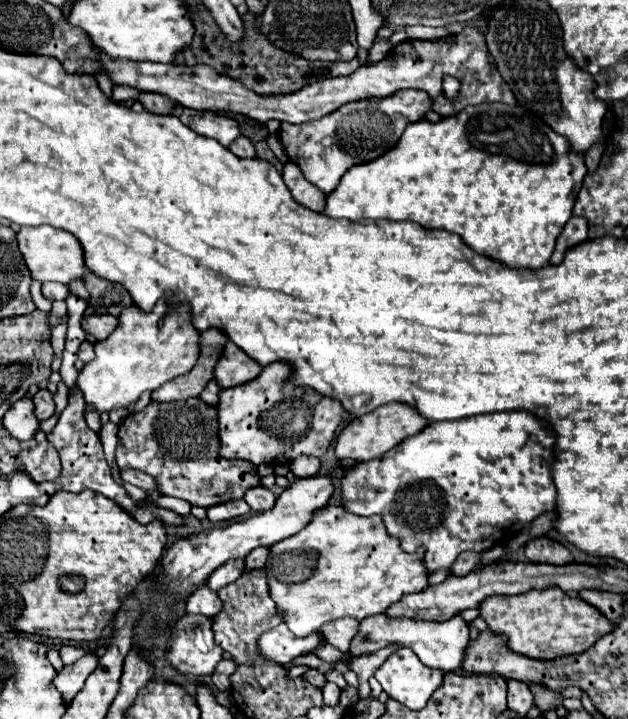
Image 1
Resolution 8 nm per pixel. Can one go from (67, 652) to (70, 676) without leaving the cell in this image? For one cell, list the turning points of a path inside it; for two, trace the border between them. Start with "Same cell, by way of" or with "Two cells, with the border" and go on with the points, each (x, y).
Two cells, with the border (64, 665), (73, 664), (74, 662), (76, 662), (76, 660), (79, 660), (86, 653)

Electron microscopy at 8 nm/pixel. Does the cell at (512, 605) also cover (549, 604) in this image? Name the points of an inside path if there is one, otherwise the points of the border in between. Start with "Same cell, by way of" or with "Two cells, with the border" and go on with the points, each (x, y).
Same cell, by way of (530, 605)

